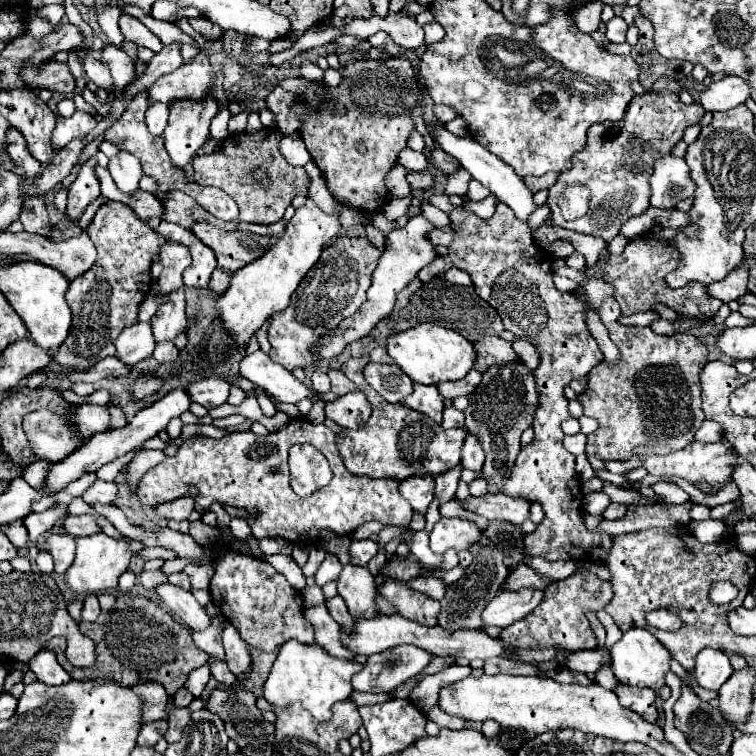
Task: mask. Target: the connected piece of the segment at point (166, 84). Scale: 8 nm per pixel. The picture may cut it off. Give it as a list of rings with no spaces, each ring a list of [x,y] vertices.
[[[196,56],[190,64],[184,64],[182,68],[162,76],[162,80],[154,82],[150,88],[150,104],[164,102],[172,104],[180,98],[204,98],[214,82],[214,72],[208,62],[208,56]]]

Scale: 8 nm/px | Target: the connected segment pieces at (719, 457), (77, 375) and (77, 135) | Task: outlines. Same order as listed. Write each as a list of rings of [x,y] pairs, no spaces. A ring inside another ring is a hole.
[[[692,442],[688,444],[684,450],[666,454],[666,456],[642,456],[644,458],[644,468],[648,470],[648,474],[660,474],[662,478],[670,478],[670,476],[680,476],[686,478],[692,484],[698,484],[702,480],[714,484],[714,482],[728,482],[734,470],[734,464],[738,462],[734,456],[734,450],[724,442],[714,442],[714,444],[702,444],[702,442]]]
[[[107,356],[89,370],[72,370],[68,378],[73,383],[84,382],[93,384],[108,375],[115,378],[127,376],[131,368],[131,366],[124,364],[114,356]]]
[[[76,110],[70,118],[56,118],[56,128],[50,136],[52,140],[52,148],[60,150],[64,146],[68,146],[72,140],[84,140],[92,130],[96,128],[96,120],[94,116]]]

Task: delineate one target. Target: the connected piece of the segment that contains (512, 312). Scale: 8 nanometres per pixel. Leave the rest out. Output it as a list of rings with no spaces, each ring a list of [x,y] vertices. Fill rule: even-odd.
[[[498,202],[490,220],[482,220],[470,210],[460,210],[460,206],[448,218],[456,234],[448,246],[452,264],[470,274],[476,294],[496,308],[504,328],[516,338],[534,344],[542,354],[540,366],[534,372],[540,394],[532,424],[534,440],[520,450],[512,474],[502,486],[504,494],[540,502],[544,508],[544,520],[532,534],[524,534],[526,554],[544,560],[606,560],[612,536],[584,526],[582,490],[580,482],[574,482],[574,454],[562,446],[564,434],[560,430],[560,424],[570,418],[564,396],[566,384],[586,376],[604,360],[602,350],[584,324],[582,302],[572,292],[558,292],[554,288],[550,256],[534,244],[526,222],[518,220],[506,204]]]

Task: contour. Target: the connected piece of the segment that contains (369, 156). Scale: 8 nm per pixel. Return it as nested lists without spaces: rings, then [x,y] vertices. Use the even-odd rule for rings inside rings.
[[[406,58],[358,60],[341,67],[340,71],[340,86],[328,87],[323,83],[326,93],[323,104],[311,88],[302,96],[302,100],[308,102],[307,109],[311,114],[304,120],[300,134],[312,160],[322,170],[334,200],[350,208],[374,212],[388,200],[384,178],[396,164],[398,152],[406,148],[410,130],[414,130],[408,110],[410,106],[424,104],[424,96],[414,78],[414,68]],[[340,102],[348,108],[348,114],[344,116],[330,112],[332,105]],[[358,142],[364,142],[368,148],[364,156],[356,150]]]

